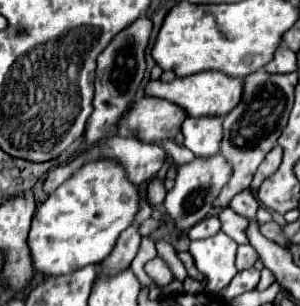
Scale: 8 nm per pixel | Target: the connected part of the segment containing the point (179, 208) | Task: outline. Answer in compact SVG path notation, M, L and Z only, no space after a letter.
M217 154L215 158L209 158L209 160L195 158L193 162L179 166L175 186L167 192L167 198L163 202L165 214L173 222L173 226L177 230L189 230L195 224L199 224L203 218L207 218L213 210L213 200L219 196L219 192L227 184L229 176L231 176L231 166L227 166L227 162L223 162L221 154Z

